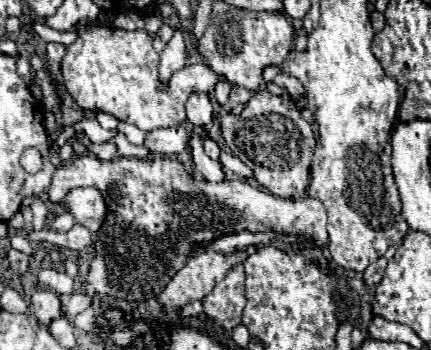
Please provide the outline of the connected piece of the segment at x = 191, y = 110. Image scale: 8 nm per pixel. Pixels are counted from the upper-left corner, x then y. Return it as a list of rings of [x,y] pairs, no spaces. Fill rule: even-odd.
[[[194,92],[186,102],[188,122],[194,126],[204,126],[212,120],[212,100],[206,92]]]

